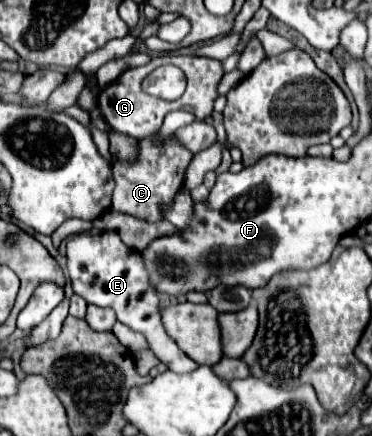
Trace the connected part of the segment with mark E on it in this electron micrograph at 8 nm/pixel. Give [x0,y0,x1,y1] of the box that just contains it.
[67,231,199,373]

